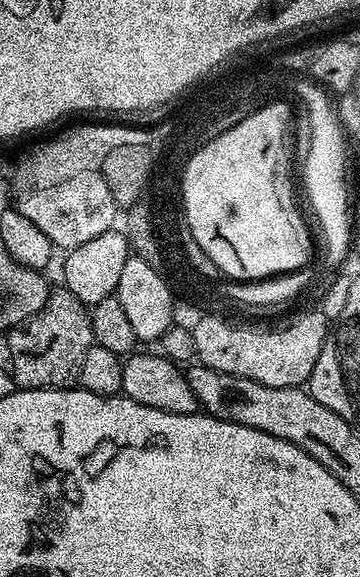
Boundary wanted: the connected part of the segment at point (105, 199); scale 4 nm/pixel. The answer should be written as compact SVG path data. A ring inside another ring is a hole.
M96 169L93 174L77 174L69 178L69 182L61 182L61 186L42 186L41 190L21 190L21 208L18 211L31 224L36 224L53 242L54 247L68 252L77 246L85 246L87 240L95 240L103 232L114 229L119 209L117 201L111 196L111 188L107 188L107 180Z

